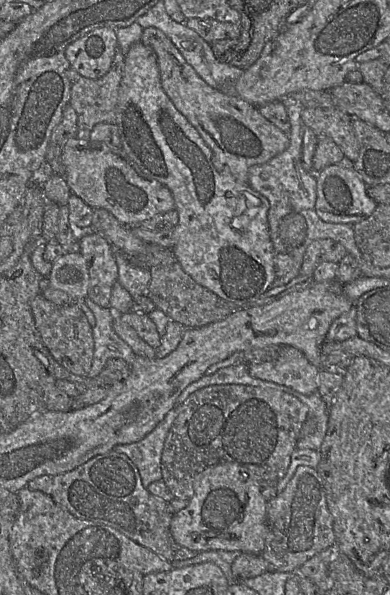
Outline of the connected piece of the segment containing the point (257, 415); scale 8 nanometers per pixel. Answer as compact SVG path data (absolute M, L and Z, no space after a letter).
M224 384L206 386L195 391L184 401L180 407L178 407L177 414L178 415L174 420L164 443L161 457L162 481L175 496L175 498L190 500L194 495L194 483L198 476L205 469L219 463L235 463L240 467L245 468L245 473L248 474L248 476L250 476L260 488L268 486L276 487L277 483L285 476L288 470L291 462L291 454L296 449L296 443L299 438L300 429L307 419L308 407L295 396L283 391L250 385Z

